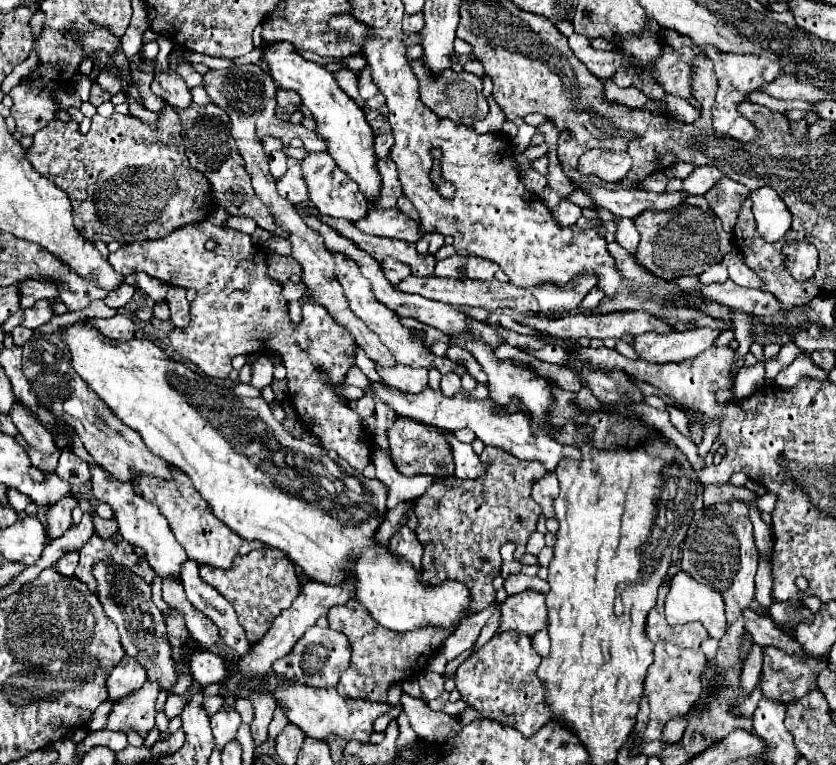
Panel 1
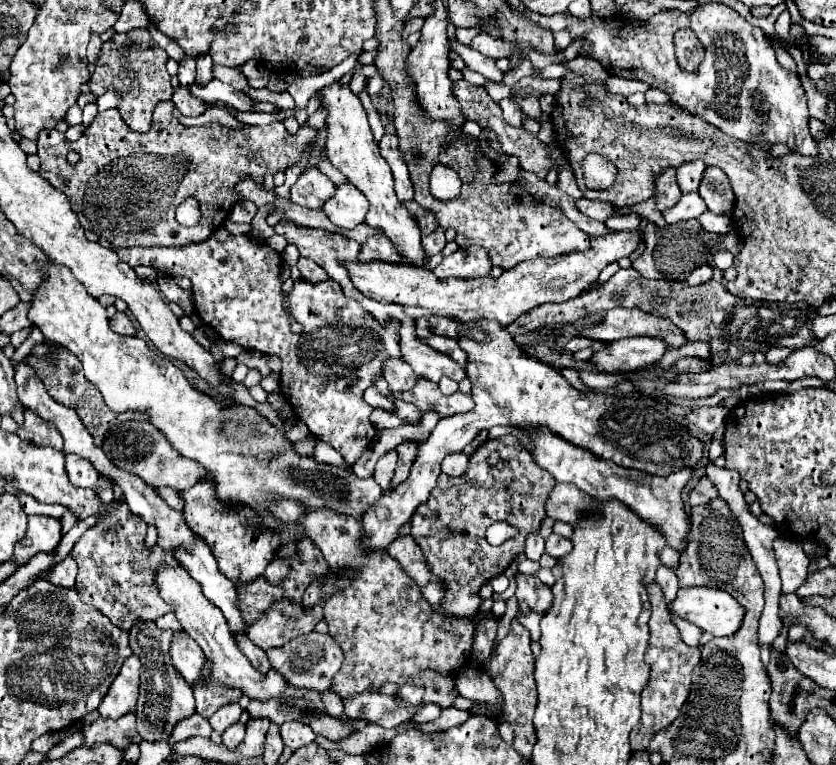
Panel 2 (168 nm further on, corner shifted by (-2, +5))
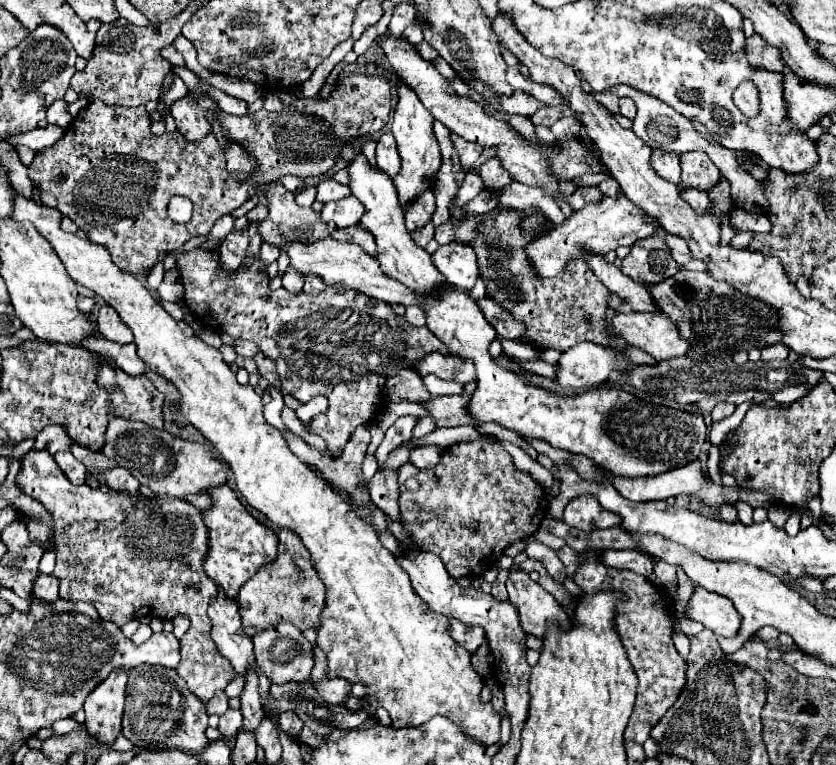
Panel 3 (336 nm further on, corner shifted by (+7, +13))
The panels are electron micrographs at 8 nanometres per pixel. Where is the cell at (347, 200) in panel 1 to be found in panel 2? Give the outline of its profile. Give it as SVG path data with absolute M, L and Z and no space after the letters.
M342 183L336 185L334 197L326 201L322 211L334 225L354 229L356 225L364 223L364 217L368 213L368 201L352 183Z

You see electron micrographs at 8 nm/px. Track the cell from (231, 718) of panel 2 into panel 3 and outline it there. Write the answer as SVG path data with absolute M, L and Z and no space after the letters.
M221 691L221 693L215 693L215 697L211 697L209 701L207 701L207 713L209 715L223 715L225 711L227 711L227 695L225 695L225 691Z

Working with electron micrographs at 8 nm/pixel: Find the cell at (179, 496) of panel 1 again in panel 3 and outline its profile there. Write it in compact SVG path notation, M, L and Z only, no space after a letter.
M227 485L209 489L209 495L213 497L213 507L205 511L203 519L205 519L205 525L209 527L211 543L209 543L209 555L203 567L205 567L205 573L215 581L215 585L223 589L225 597L237 599L241 585L247 579L251 579L261 567L265 567L265 563L275 561L277 535L269 527L253 519L249 511L241 505L235 491L229 489Z

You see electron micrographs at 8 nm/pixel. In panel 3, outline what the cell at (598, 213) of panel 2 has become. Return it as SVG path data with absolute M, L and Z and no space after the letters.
M579 187L573 195L571 195L571 205L573 205L573 209L577 211L577 209L581 209L583 205L587 205L587 203L597 203L597 201L601 201L601 197L603 197L603 193L597 189L597 187Z

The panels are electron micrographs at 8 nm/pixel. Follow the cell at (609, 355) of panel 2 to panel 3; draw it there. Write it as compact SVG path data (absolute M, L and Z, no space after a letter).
M585 341L561 353L553 379L565 393L585 391L605 383L615 363L617 349Z

